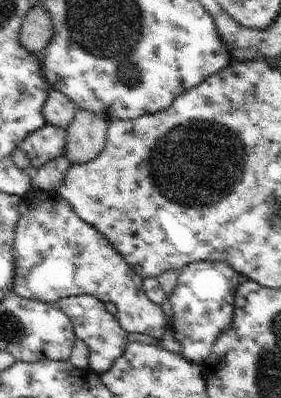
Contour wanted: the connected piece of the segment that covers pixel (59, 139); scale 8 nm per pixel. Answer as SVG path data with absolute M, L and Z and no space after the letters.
M45 123L45 126L39 128L27 136L19 147L23 149L29 162L31 162L31 171L41 168L53 158L59 158L66 153L66 129L55 128Z

